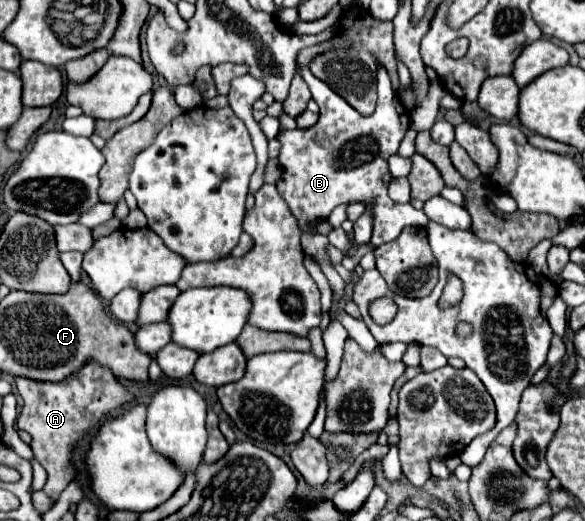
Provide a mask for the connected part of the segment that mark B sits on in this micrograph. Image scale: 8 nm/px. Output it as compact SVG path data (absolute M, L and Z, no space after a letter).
M317 46L303 48L297 56L297 62L303 80L307 82L312 98L319 106L319 120L311 128L281 128L277 134L281 144L279 164L283 172L275 186L295 216L299 230L313 234L317 222L327 220L331 210L343 202L373 204L373 246L395 240L405 226L425 226L429 220L421 210L415 210L409 204L391 204L393 200L387 196L387 184L391 182L387 158L397 152L399 142L411 124L411 118L397 92L391 88L386 69L382 66L377 69L377 110L373 116L361 116L325 82L317 80L307 70L309 60L317 54Z

